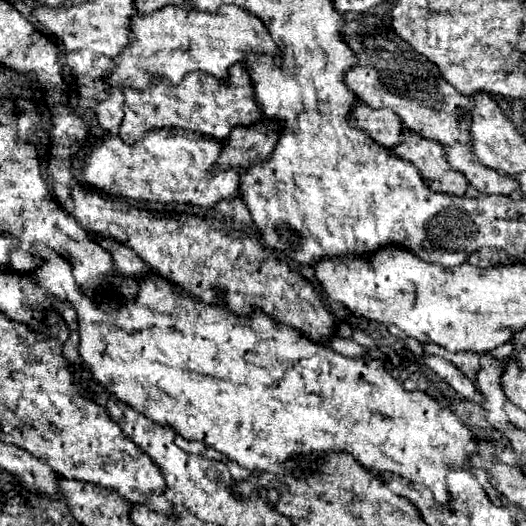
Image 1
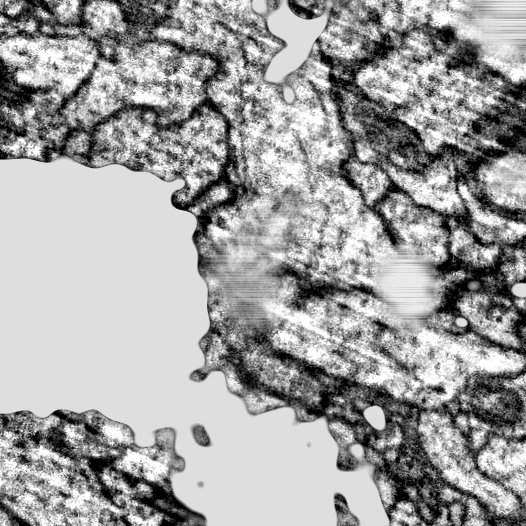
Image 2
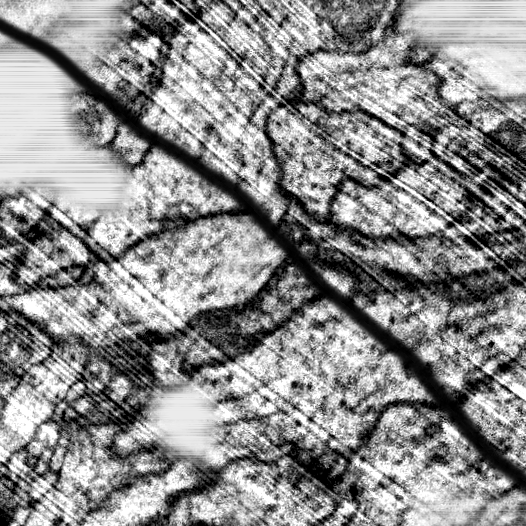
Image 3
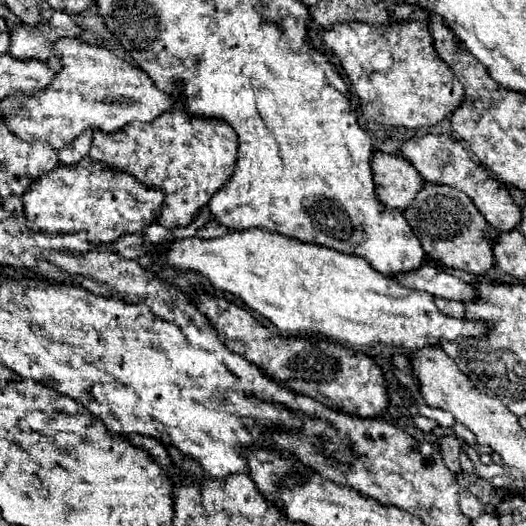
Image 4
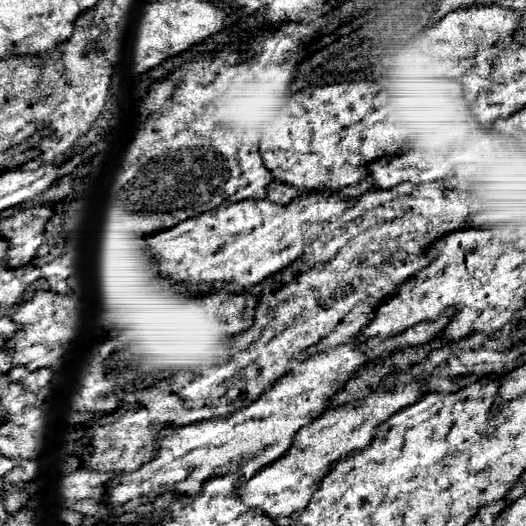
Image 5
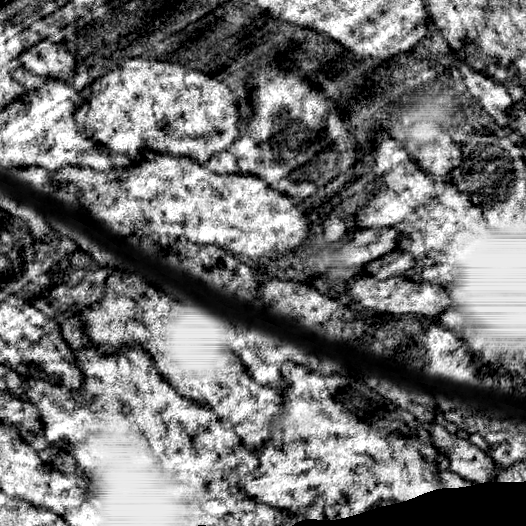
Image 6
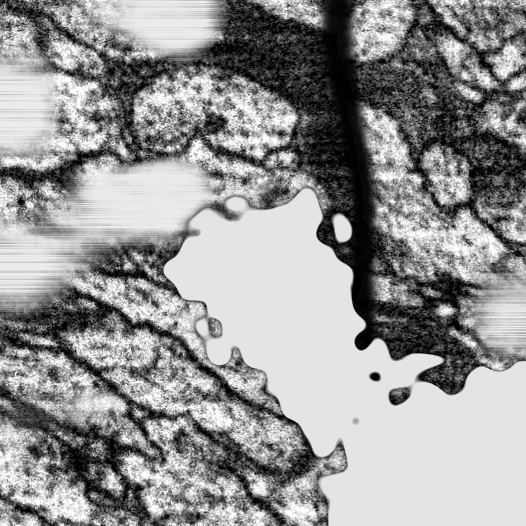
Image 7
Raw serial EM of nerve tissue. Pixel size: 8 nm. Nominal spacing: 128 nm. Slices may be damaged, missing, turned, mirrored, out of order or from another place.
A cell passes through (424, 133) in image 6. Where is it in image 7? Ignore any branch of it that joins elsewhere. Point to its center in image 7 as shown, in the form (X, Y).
(449, 177)

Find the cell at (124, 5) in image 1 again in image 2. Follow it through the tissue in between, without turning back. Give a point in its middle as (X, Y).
(38, 63)

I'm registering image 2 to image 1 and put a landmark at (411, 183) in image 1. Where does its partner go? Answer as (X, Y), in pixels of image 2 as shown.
(385, 239)

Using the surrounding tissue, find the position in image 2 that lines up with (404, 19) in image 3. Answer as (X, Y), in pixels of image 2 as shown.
(100, 9)

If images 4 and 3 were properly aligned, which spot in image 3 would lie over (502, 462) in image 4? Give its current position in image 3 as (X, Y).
(20, 440)

